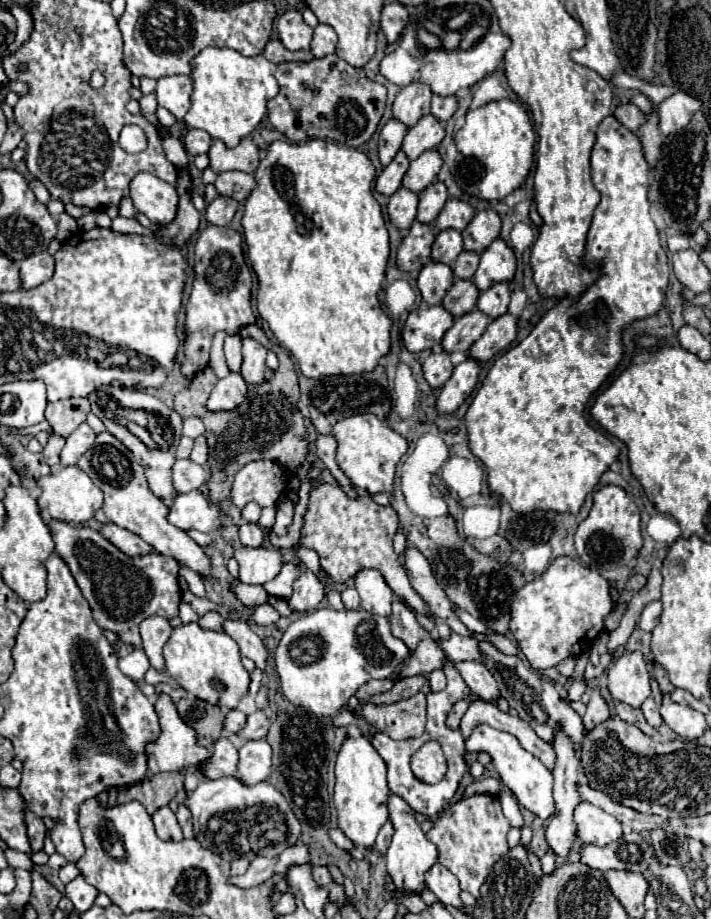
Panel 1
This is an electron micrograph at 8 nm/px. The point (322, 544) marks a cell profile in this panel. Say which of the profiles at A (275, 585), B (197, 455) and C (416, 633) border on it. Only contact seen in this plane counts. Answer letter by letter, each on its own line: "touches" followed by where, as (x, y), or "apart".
A: apart
B: apart
C: touches (406, 604)

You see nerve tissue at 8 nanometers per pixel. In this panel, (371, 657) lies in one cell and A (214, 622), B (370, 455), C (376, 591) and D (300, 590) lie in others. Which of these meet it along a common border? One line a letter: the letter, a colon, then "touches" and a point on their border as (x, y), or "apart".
A: apart
B: apart
C: touches (373, 613)
D: touches (308, 611)

